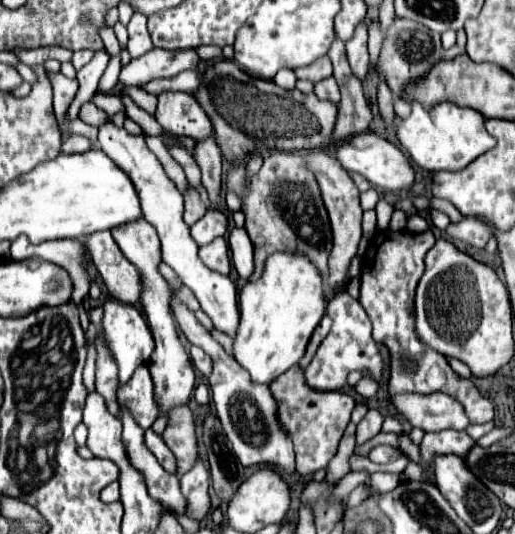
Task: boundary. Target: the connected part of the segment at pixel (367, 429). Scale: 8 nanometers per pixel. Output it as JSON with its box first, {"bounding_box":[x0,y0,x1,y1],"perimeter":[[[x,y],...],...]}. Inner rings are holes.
{"bounding_box":[357,410,383,446],"perimeter":[[[369,410],[367,416],[357,424],[357,446],[363,446],[381,432],[383,416],[377,410]]]}

